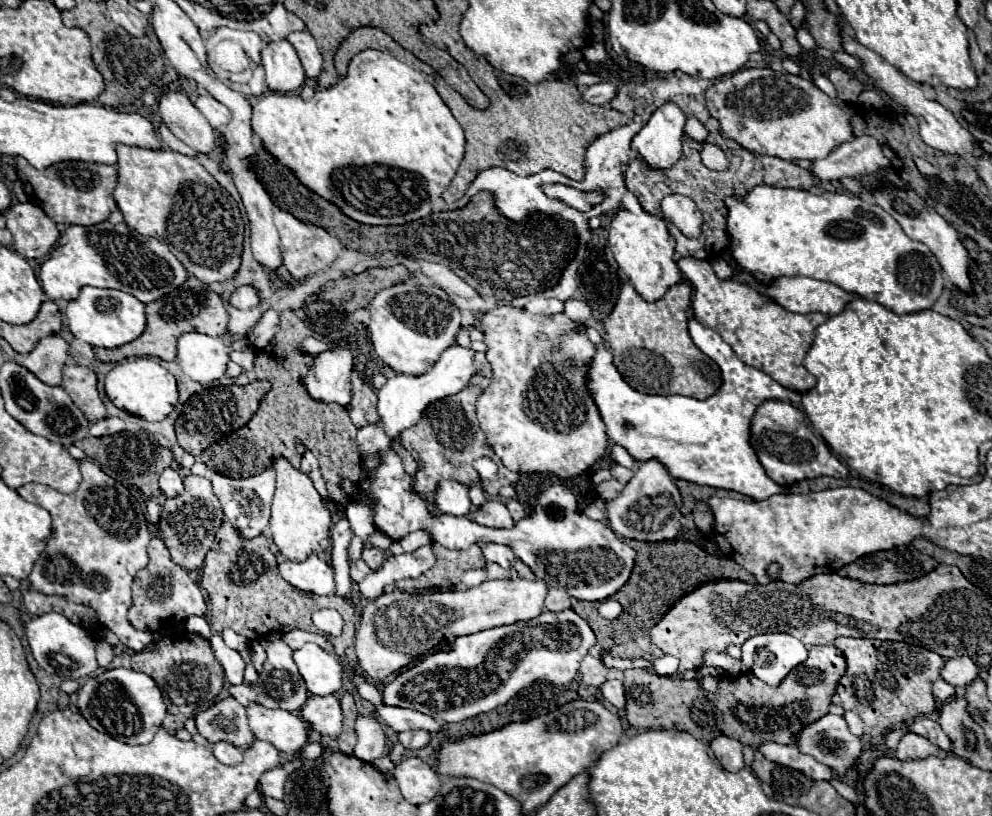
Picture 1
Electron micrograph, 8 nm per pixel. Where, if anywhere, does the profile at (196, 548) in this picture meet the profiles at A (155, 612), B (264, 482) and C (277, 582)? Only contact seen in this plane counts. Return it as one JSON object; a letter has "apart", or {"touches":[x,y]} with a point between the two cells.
{"A":{"touches":[170,555]},"B":{"touches":[217,498]},"C":{"touches":[212,543]}}

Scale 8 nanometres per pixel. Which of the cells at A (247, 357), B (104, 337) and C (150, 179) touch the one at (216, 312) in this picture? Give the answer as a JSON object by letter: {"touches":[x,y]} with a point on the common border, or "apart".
{"A":"apart","B":{"touches":[133,339]},"C":{"touches":[198,278]}}

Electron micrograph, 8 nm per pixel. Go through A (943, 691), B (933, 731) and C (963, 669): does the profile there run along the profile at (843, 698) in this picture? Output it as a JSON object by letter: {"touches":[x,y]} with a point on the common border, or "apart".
{"A":{"touches":[932,692]},"B":{"touches":[922,716]},"C":{"touches":[942,667]}}

